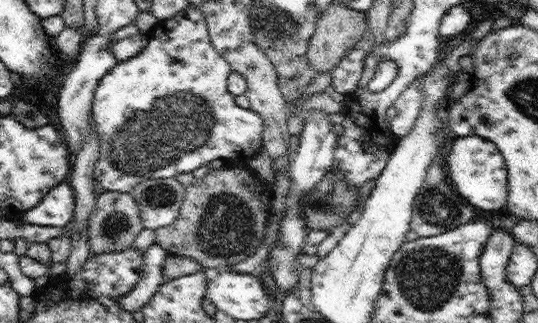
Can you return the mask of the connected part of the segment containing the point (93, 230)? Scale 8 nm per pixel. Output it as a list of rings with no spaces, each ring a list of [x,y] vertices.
[[[99,191],[96,208],[87,222],[91,255],[121,251],[133,246],[134,239],[143,229],[140,211],[137,200],[130,193]]]

